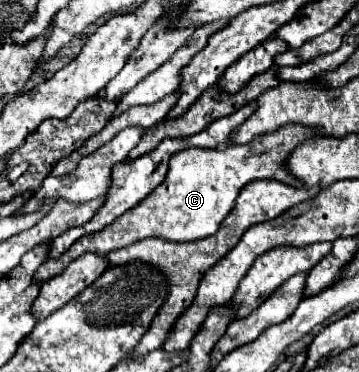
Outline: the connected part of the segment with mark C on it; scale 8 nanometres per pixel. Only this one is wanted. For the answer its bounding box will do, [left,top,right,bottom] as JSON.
[33,127,313,285]

